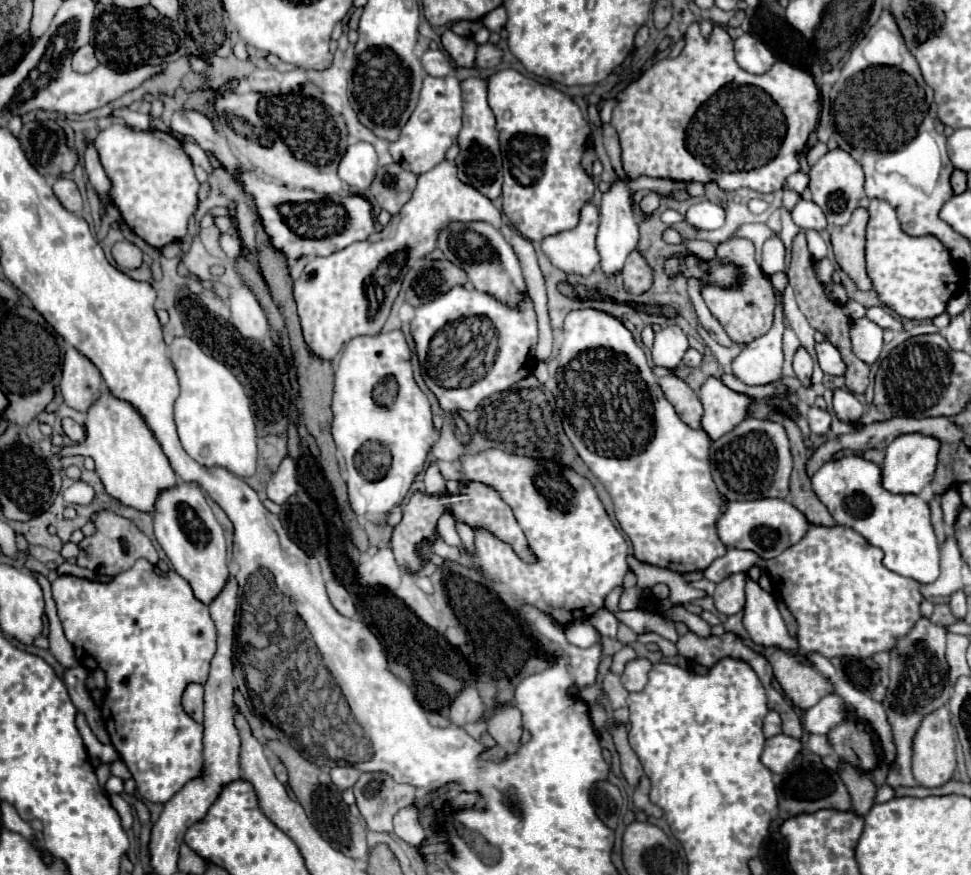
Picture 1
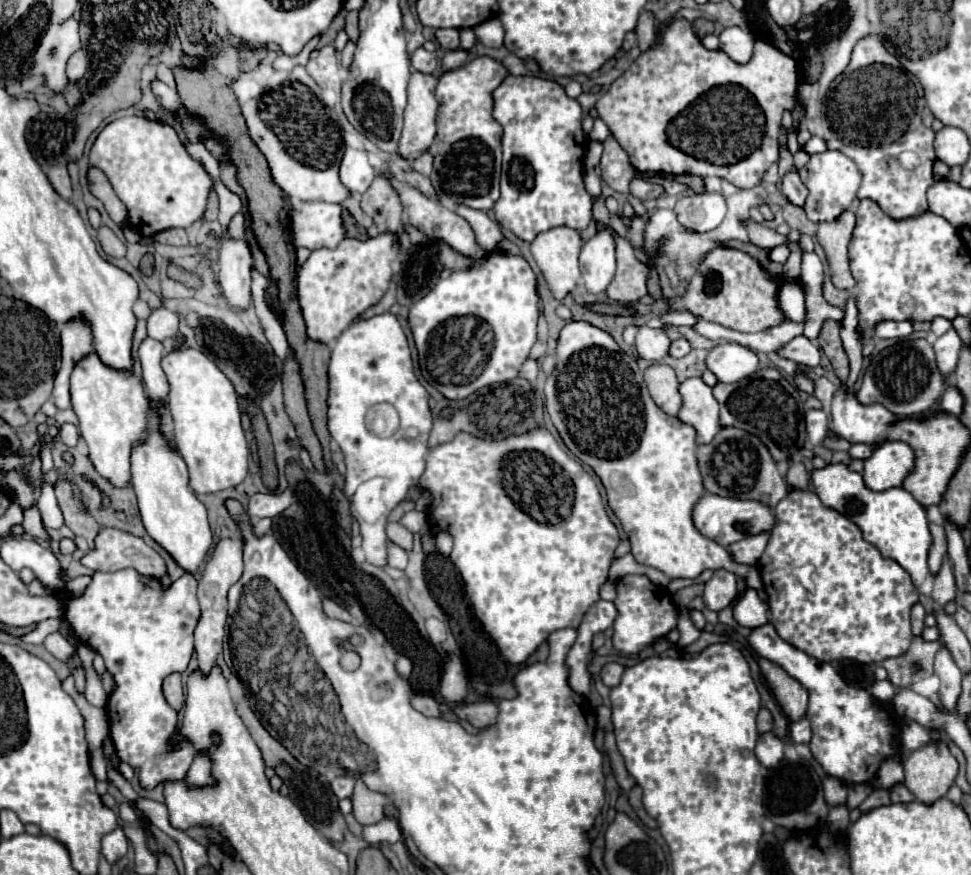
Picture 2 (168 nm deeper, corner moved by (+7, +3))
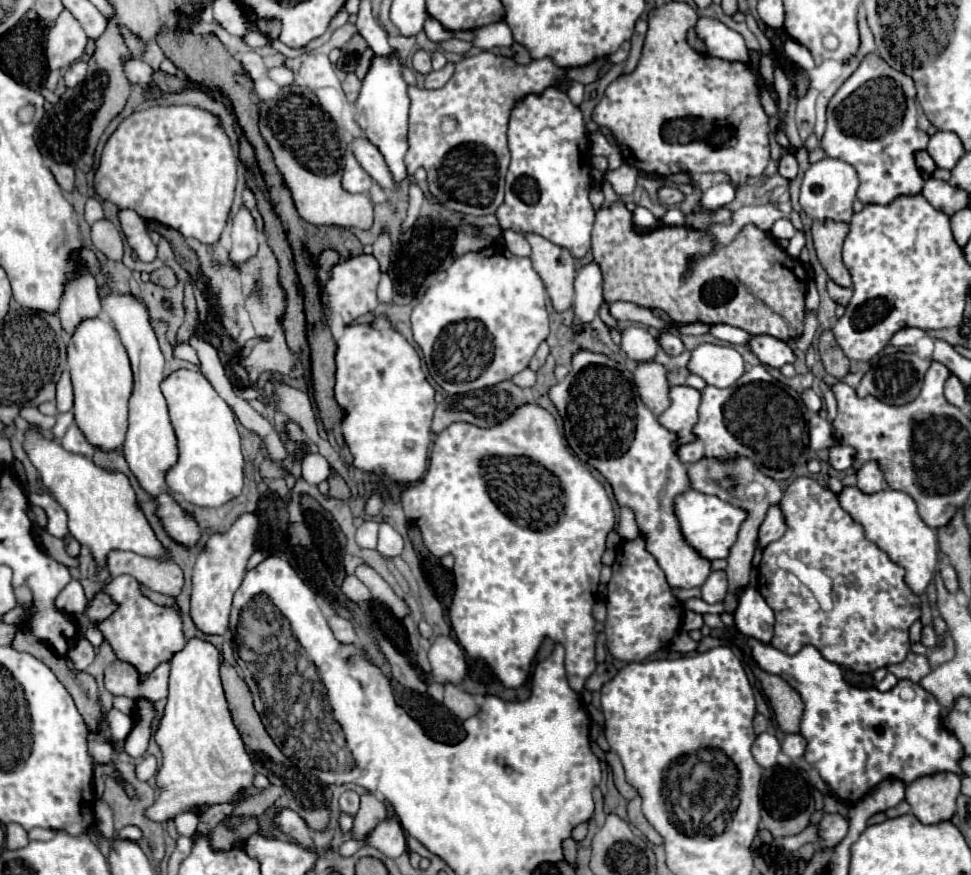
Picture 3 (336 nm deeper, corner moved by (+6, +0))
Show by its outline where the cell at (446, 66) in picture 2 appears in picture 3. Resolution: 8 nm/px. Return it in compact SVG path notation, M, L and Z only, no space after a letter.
M447 62L439 72L429 72L425 76L425 88L441 88L451 78L453 72L455 72L455 64L453 62Z

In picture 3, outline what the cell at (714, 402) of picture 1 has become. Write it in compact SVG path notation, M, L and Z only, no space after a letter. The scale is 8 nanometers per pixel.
M673 386L671 388L671 406L659 416L659 422L679 436L681 444L695 440L693 428L699 422L699 404L701 392L691 386Z

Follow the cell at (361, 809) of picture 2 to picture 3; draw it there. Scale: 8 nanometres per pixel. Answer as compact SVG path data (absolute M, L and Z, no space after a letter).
M363 794L361 796L361 808L355 814L355 824L353 824L353 836L355 838L365 838L369 830L373 830L381 820L385 820L385 804L375 796L375 794Z

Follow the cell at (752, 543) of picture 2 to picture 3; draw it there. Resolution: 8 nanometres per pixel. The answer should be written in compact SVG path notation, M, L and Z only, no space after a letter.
M771 506L769 512L767 512L767 518L765 522L761 524L759 528L759 536L757 536L757 548L765 548L769 546L771 542L779 540L783 534L785 534L785 520L783 520L783 514L779 510L779 506Z

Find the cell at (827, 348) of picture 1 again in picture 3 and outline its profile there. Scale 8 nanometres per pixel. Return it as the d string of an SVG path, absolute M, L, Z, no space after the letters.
M755 336L749 342L751 350L757 354L757 358L765 364L765 366L773 366L773 368L781 368L783 364L793 364L797 360L795 352L789 348L789 344L785 344L783 340L777 340L773 336Z

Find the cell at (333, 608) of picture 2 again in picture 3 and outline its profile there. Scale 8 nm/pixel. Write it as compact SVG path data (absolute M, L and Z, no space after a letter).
M331 614L329 616L329 626L331 626L331 630L333 630L333 634L339 642L343 642L343 644L355 642L355 630L353 630L353 626L347 618L341 618L339 614Z

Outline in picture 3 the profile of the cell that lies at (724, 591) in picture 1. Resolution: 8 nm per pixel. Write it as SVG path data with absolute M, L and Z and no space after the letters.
M723 570L719 572L711 572L711 576L707 578L707 582L701 586L701 598L707 604L715 604L715 602L723 602L727 596L727 576Z

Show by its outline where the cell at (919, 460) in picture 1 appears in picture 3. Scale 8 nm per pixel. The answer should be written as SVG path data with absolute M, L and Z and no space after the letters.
M865 462L857 470L857 488L865 494L875 494L889 488L887 480L883 478L883 470L879 470L877 462Z

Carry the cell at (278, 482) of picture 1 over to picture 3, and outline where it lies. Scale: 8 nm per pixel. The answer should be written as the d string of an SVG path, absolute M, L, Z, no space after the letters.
M247 512L237 518L225 534L213 534L205 550L199 554L195 568L193 568L193 594L191 594L191 618L199 632L203 634L225 634L229 626L229 612L231 612L231 598L235 590L241 586L247 560L255 550L255 540L259 532L259 518L253 512Z

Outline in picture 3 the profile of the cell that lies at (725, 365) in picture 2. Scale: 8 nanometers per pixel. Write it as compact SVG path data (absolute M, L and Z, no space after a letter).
M701 344L691 352L689 370L711 386L729 388L743 376L745 362L733 346Z

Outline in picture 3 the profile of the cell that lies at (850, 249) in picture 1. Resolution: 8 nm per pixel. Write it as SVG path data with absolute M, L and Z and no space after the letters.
M823 220L823 222L813 222L811 230L813 230L817 258L823 264L823 268L827 270L829 278L843 288L851 288L853 286L851 274L847 272L847 268L841 260L841 246L843 246L845 236L849 234L849 224Z

